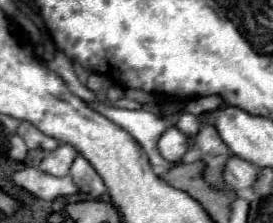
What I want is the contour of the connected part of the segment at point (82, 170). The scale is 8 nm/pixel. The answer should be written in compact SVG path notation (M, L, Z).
M77 155L77 159L73 161L73 165L71 165L71 177L73 177L75 185L83 193L89 193L93 197L99 197L99 195L105 193L103 179L99 177L99 173L93 169L93 165L83 155Z

